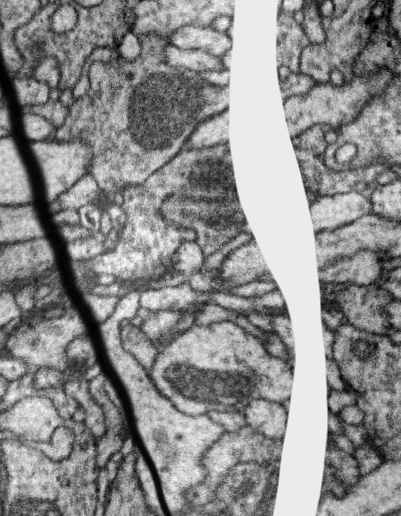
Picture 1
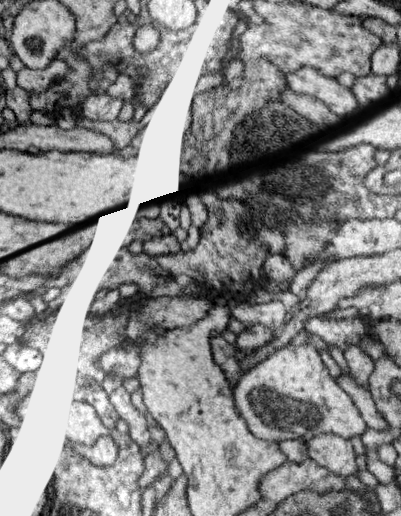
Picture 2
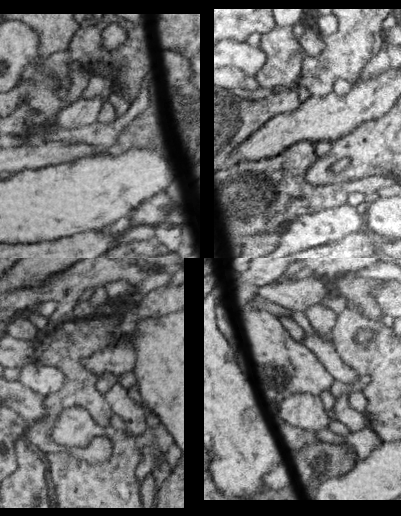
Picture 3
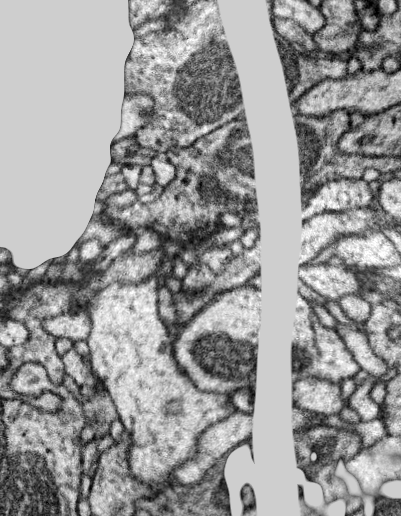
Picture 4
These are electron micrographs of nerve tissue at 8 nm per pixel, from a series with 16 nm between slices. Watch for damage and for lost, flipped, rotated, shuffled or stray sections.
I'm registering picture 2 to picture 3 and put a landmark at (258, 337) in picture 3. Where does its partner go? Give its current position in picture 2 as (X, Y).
(300, 371)

